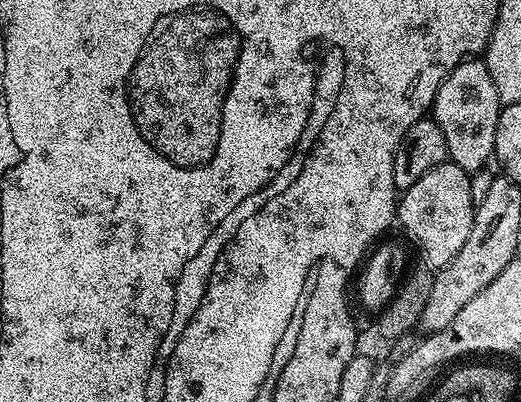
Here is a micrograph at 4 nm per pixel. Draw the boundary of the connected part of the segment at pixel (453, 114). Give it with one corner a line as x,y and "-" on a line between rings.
482,57
468,58
457,64
441,84
435,97
433,117
445,135
448,159
466,174
478,175
478,170
492,161
500,109
497,84
493,84
493,76
489,76
489,68

